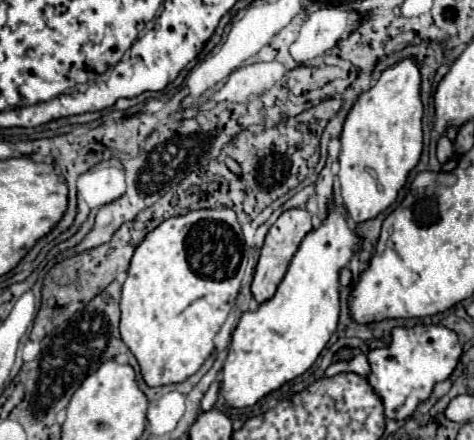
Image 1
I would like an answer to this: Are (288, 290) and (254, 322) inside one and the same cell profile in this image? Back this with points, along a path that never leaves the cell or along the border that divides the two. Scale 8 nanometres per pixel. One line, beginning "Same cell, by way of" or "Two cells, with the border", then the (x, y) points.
Same cell, by way of (273, 307)

